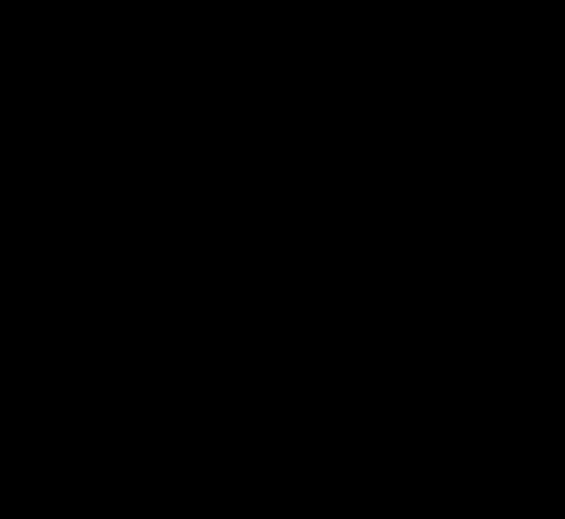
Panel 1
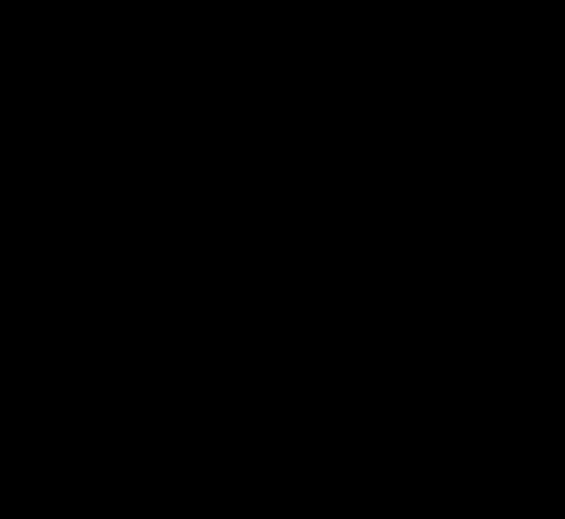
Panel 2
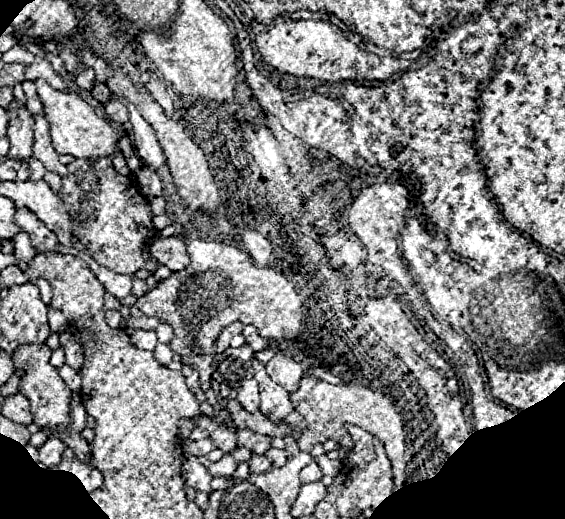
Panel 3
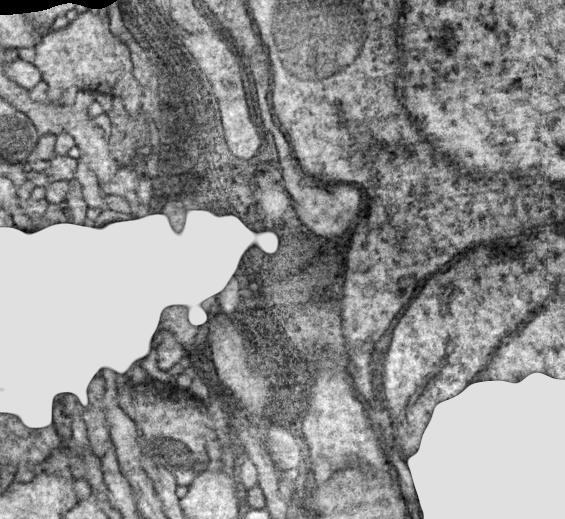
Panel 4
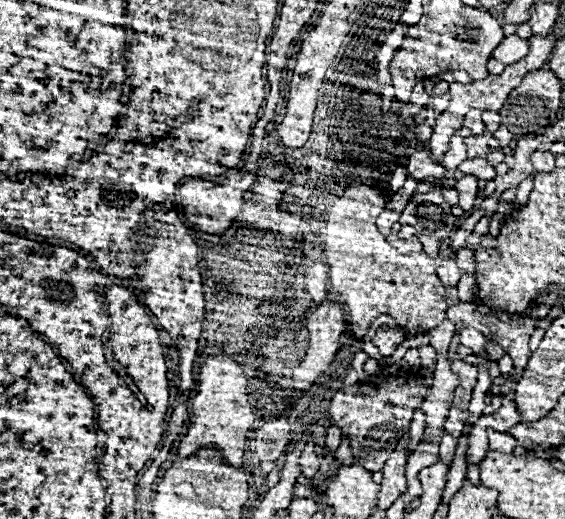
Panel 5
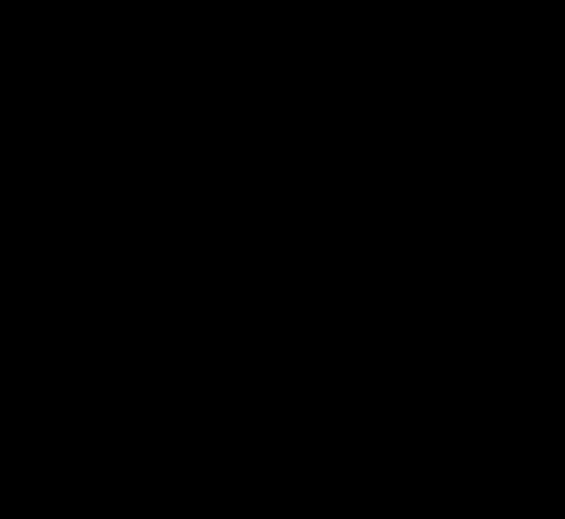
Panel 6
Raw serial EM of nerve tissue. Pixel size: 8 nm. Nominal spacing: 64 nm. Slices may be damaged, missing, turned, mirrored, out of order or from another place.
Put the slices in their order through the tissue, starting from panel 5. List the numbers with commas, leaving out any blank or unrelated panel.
5, 4, 3

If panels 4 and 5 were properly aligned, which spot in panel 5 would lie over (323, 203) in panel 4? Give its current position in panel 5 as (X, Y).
(219, 196)

